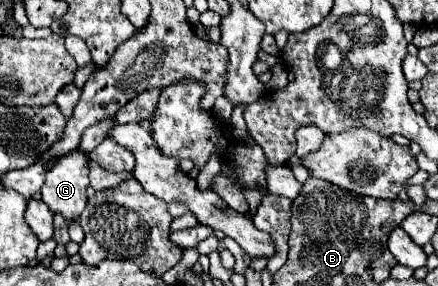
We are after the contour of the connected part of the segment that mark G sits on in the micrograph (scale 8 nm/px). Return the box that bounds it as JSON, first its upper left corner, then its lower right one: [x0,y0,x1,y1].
[41,150,89,222]

